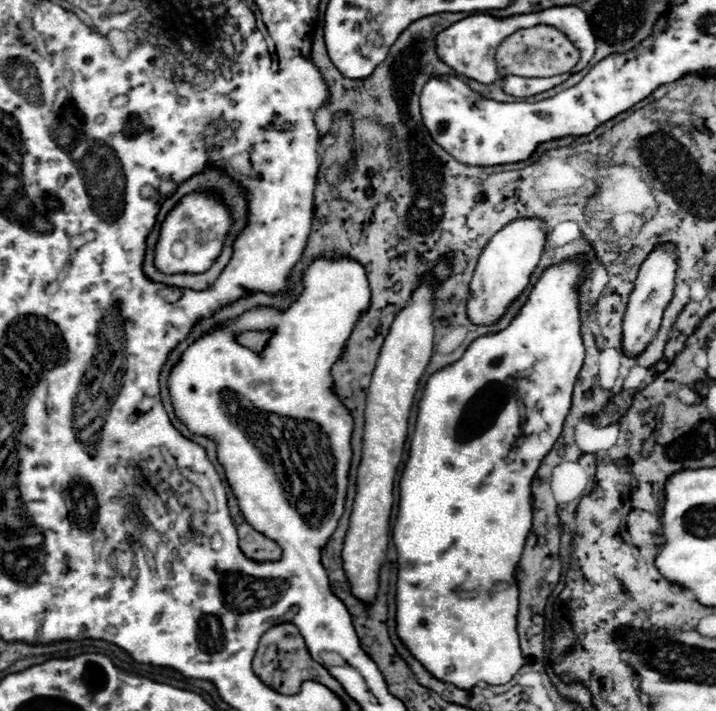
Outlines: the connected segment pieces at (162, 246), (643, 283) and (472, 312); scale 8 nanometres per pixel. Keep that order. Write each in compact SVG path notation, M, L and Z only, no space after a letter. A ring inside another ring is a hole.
M212 189L188 193L166 213L160 225L160 237L154 247L154 267L162 273L202 273L218 259L224 239L232 227L230 207Z
M660 243L652 249L652 253L646 257L646 261L640 267L636 287L630 295L628 309L624 315L624 339L622 339L622 349L626 355L636 357L646 349L646 345L656 337L656 331L662 321L664 307L670 303L672 293L674 293L674 275L676 275L676 255L670 243Z
M522 217L504 225L484 247L472 283L468 299L468 319L476 325L496 323L506 307L524 291L530 281L530 275L544 251L546 231L544 223L538 217Z

